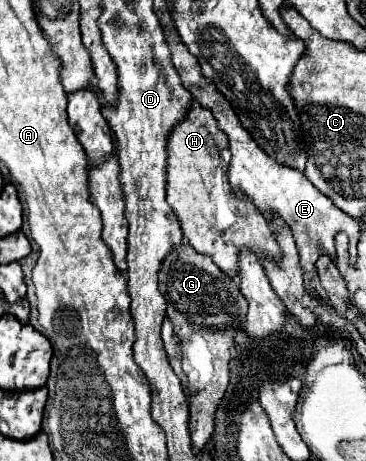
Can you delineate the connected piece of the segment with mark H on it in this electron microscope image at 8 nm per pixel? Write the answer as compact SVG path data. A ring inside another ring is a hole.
M192 99L192 105L188 109L188 115L184 121L172 129L168 135L168 165L166 165L166 201L172 207L174 215L180 221L182 233L188 239L188 243L204 255L210 255L212 261L224 271L224 273L238 273L238 253L242 247L252 249L258 253L258 257L280 257L280 247L274 237L272 225L262 217L262 213L256 213L256 207L250 201L244 201L240 193L236 193L228 183L228 165L230 165L230 151L228 151L228 137L218 129L218 123L214 115L204 109L200 103Z

